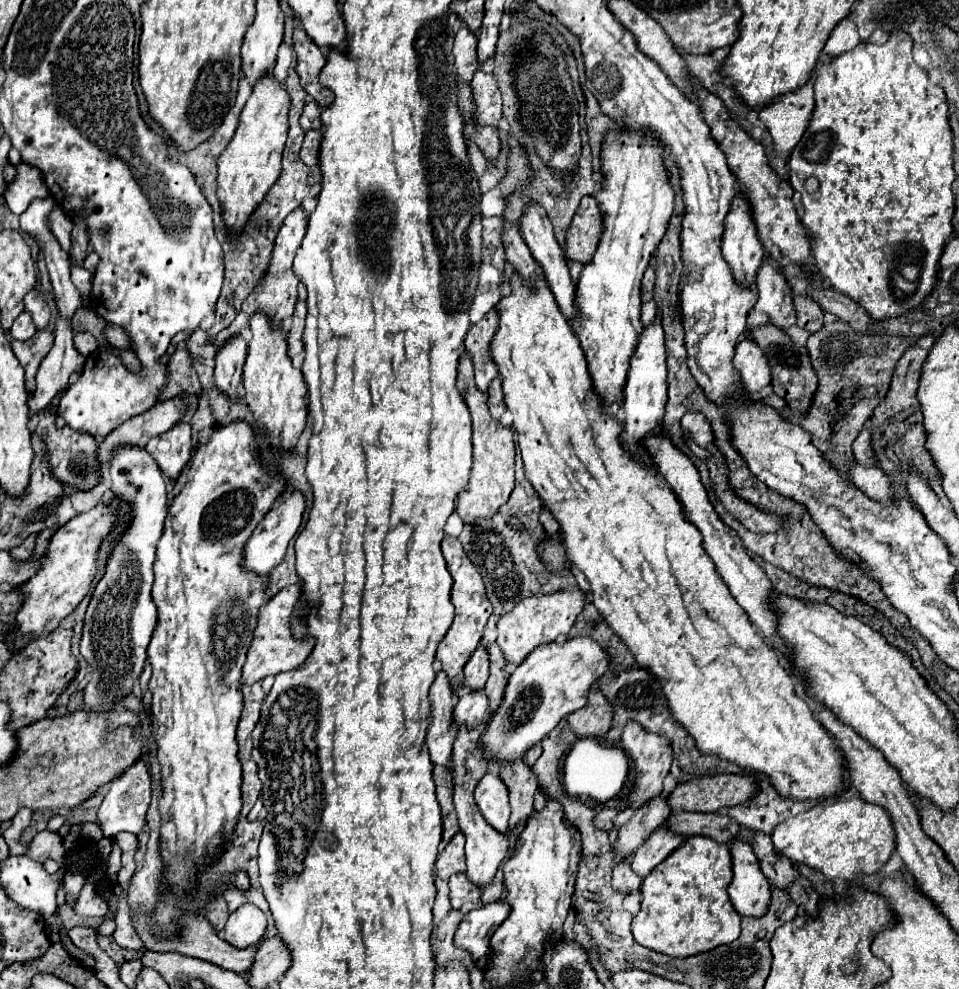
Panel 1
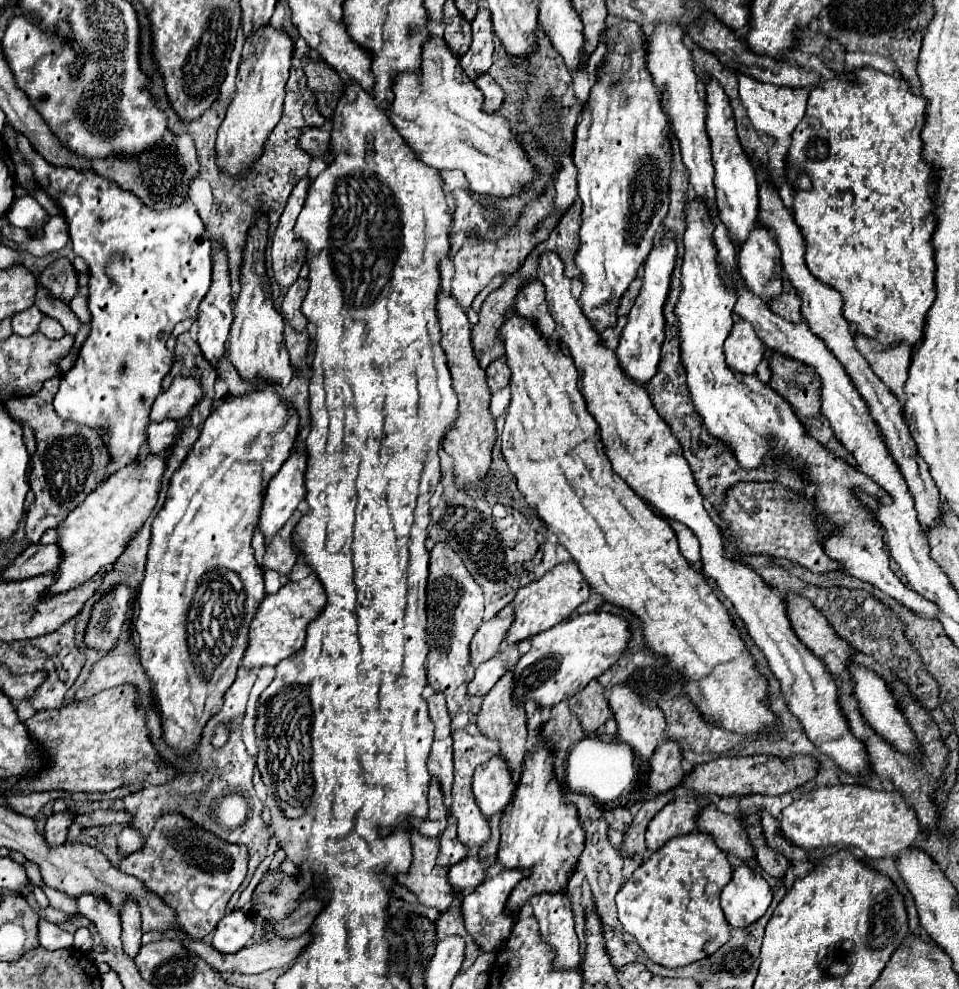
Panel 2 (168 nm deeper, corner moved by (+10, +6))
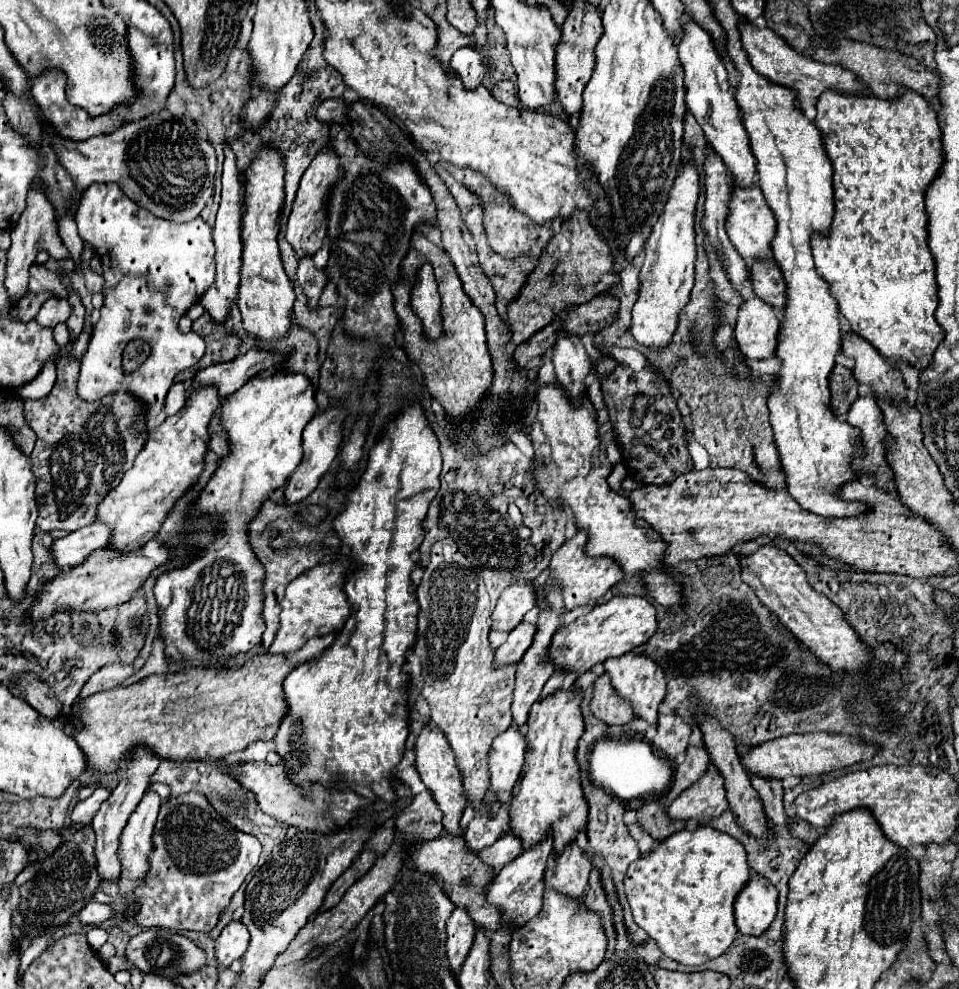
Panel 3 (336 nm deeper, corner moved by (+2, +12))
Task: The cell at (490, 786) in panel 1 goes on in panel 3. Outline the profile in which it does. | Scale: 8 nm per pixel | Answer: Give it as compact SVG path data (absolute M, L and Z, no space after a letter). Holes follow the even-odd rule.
M510 726L506 732L502 732L502 736L494 738L490 750L490 786L496 792L514 790L524 766L526 752L528 744L518 726Z

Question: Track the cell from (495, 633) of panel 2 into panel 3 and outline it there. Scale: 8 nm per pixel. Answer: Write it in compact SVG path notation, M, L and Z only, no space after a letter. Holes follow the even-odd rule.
M514 582L506 588L492 612L492 628L510 632L516 624L522 622L524 614L534 608L538 602L536 588L532 582Z

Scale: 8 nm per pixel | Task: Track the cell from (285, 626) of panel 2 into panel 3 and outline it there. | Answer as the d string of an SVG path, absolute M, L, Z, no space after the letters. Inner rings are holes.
M336 560L328 564L318 564L288 584L284 600L282 600L280 628L276 632L272 646L268 648L270 654L296 652L306 644L308 638L338 632L346 624L352 612L346 592L344 592L344 578L348 572L350 572L350 562Z

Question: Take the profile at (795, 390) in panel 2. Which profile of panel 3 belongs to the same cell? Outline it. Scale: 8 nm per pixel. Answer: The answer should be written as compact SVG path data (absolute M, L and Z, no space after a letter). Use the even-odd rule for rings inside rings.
M836 364L834 370L832 370L832 374L830 374L830 392L832 392L832 402L830 402L830 406L832 406L832 410L834 410L836 416L846 414L846 412L850 410L850 406L854 404L854 400L858 398L858 382L854 380L854 376L852 376L852 380L850 380L850 372L852 372L850 368L846 368L846 366L842 366L842 364Z

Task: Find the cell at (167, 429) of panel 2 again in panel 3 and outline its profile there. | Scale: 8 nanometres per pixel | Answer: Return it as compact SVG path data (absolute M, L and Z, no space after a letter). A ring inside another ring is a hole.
M176 382L176 384L170 388L168 396L166 396L166 404L164 404L166 414L168 414L168 416L174 416L174 414L184 406L184 402L186 402L186 384Z

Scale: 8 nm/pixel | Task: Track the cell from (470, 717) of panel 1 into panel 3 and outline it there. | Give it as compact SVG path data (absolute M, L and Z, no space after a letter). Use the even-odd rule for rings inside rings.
M520 622L520 624L508 634L508 640L496 650L496 660L494 660L494 664L496 664L496 666L516 664L516 662L524 656L526 648L530 648L534 632L536 632L536 624Z

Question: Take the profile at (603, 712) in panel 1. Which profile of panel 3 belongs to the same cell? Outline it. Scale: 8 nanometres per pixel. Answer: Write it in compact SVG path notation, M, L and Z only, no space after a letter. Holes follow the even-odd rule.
M602 674L594 684L594 698L590 708L592 714L606 724L628 724L636 718L632 704L614 692L610 676L606 674Z

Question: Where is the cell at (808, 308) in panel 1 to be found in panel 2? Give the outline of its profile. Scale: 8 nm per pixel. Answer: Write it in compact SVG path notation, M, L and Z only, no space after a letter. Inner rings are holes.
M784 278L784 292L776 300L776 314L788 322L802 322L798 292L792 288L792 284L786 278Z

